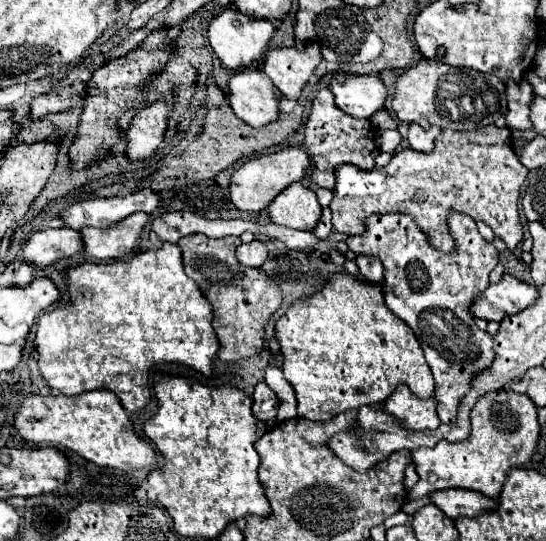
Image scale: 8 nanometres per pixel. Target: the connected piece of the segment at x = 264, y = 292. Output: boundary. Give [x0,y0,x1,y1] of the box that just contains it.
[178,234,282,362]

